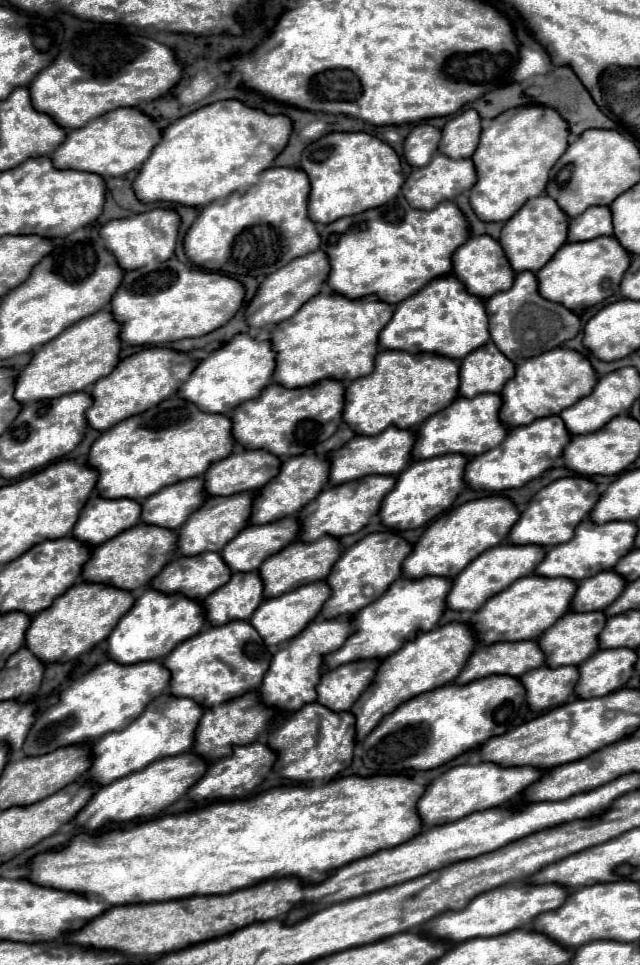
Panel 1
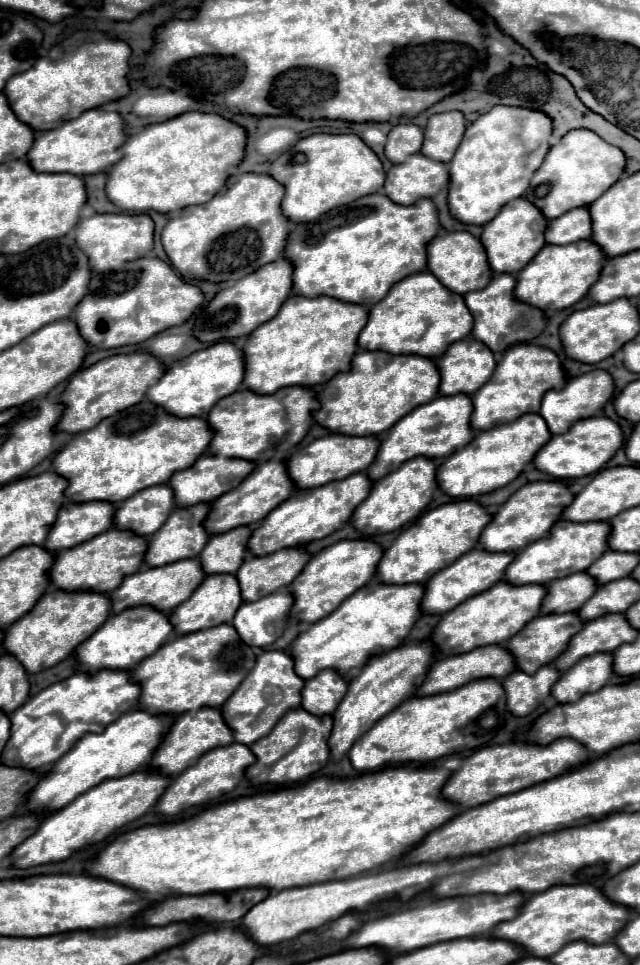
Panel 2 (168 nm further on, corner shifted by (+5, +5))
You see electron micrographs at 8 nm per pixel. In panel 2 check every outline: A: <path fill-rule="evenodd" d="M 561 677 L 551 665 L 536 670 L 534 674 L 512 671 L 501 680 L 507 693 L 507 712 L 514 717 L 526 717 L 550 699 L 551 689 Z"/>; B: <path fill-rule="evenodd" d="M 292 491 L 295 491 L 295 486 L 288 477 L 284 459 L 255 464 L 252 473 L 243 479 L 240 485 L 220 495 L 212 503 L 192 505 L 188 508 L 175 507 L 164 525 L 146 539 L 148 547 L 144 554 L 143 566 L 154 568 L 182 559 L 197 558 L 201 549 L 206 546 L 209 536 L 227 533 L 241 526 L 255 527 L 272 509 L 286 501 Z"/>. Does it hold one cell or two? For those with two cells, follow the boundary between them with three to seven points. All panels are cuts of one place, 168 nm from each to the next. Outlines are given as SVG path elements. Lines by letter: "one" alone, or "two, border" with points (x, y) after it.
A: one
B: two, border (209, 504), (206, 515), (201, 523), (209, 535)

